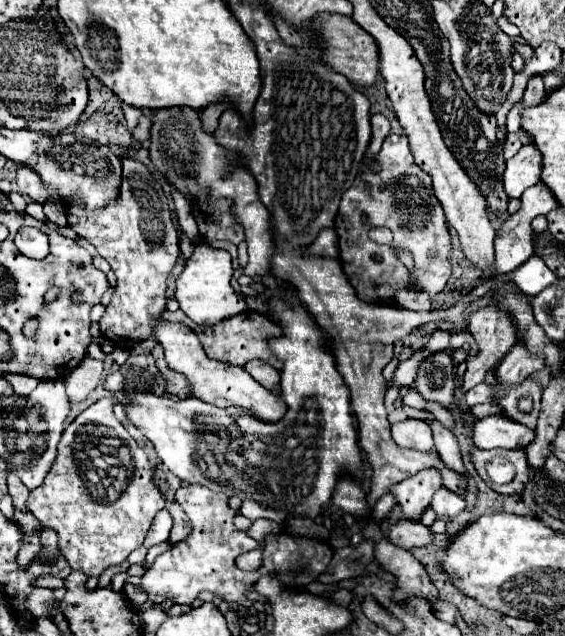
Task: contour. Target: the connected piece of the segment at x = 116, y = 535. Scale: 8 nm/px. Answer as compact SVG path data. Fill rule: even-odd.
M102 398L86 408L80 416L76 416L76 420L64 430L58 442L56 462L46 474L44 484L32 490L26 500L26 508L44 526L52 528L58 534L58 546L68 564L88 576L100 576L106 568L122 564L132 550L142 546L156 512L162 510L166 504L162 492L152 482L154 468L148 456L126 432L126 428L116 420L112 412L114 404L116 398Z

